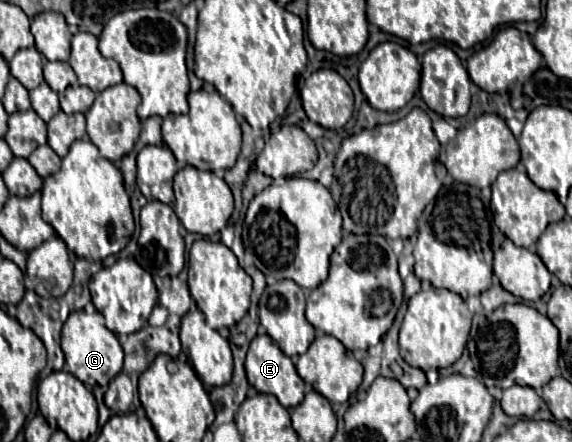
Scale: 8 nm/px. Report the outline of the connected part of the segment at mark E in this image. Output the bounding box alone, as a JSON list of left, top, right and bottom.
[245,335,305,407]

